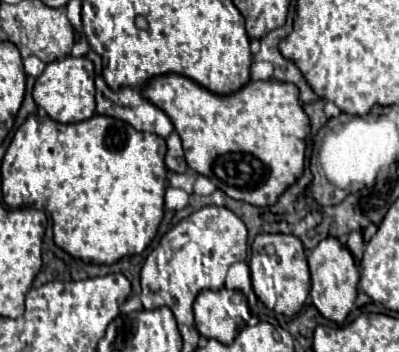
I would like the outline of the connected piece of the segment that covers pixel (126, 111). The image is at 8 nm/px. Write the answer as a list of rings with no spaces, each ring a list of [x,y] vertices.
[[[102,77],[96,79],[96,113],[122,119],[138,131],[156,133],[160,137],[168,137],[174,131],[170,117],[146,101],[138,89],[122,87],[114,91]]]

